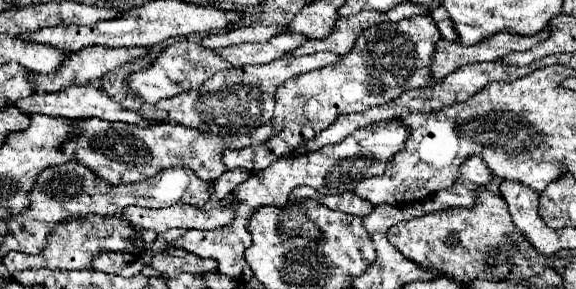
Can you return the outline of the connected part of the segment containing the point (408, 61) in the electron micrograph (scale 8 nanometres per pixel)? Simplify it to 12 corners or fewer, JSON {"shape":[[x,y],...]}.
{"shape":[[431,16],[381,22],[277,88],[273,134],[225,150],[271,166],[341,114],[431,86]]}

